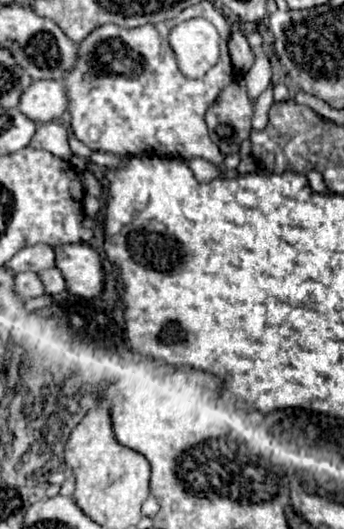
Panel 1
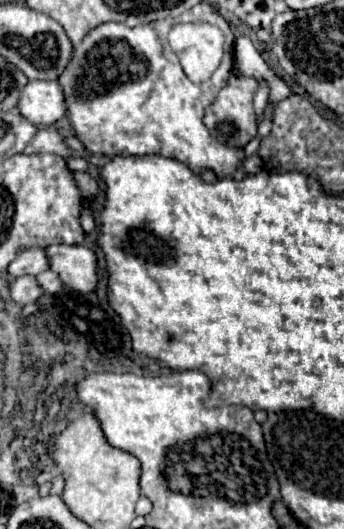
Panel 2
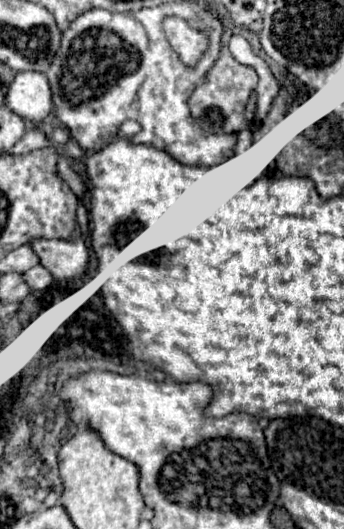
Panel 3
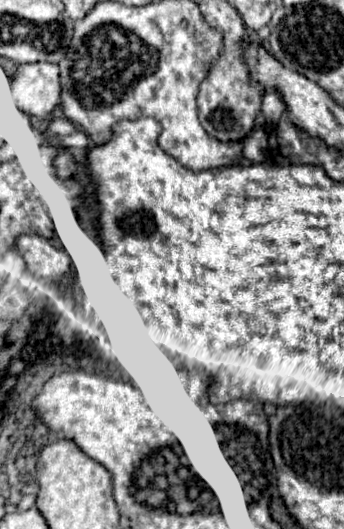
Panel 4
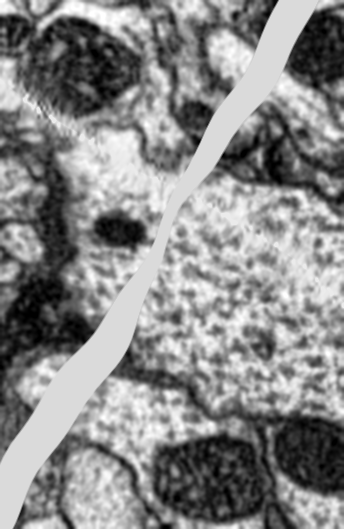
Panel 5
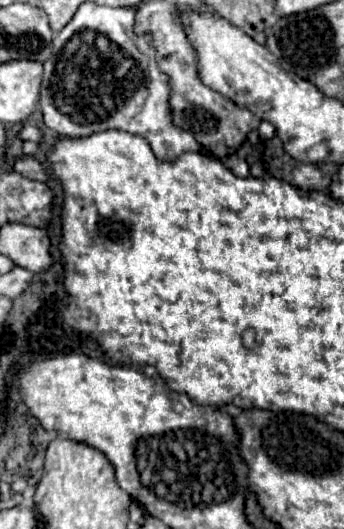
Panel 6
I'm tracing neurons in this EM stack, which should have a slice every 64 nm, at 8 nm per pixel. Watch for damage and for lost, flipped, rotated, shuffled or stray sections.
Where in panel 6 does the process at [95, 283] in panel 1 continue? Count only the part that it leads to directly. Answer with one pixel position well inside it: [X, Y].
[28, 247]

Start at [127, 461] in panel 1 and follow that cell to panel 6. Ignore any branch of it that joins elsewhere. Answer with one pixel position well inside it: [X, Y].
[78, 499]

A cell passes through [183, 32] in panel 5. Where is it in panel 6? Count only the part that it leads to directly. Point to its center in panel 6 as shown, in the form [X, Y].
[224, 127]

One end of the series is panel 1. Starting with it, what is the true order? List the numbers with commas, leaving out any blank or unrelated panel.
1, 2, 3, 4, 5, 6

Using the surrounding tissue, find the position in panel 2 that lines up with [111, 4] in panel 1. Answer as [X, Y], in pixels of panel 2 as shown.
[116, 6]

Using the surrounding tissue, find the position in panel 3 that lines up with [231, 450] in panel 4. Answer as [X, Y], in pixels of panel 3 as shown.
[222, 461]

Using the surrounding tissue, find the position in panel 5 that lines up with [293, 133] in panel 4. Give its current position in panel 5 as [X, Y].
[295, 148]

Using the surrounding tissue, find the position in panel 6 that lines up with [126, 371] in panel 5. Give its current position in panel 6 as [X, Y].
[108, 360]

